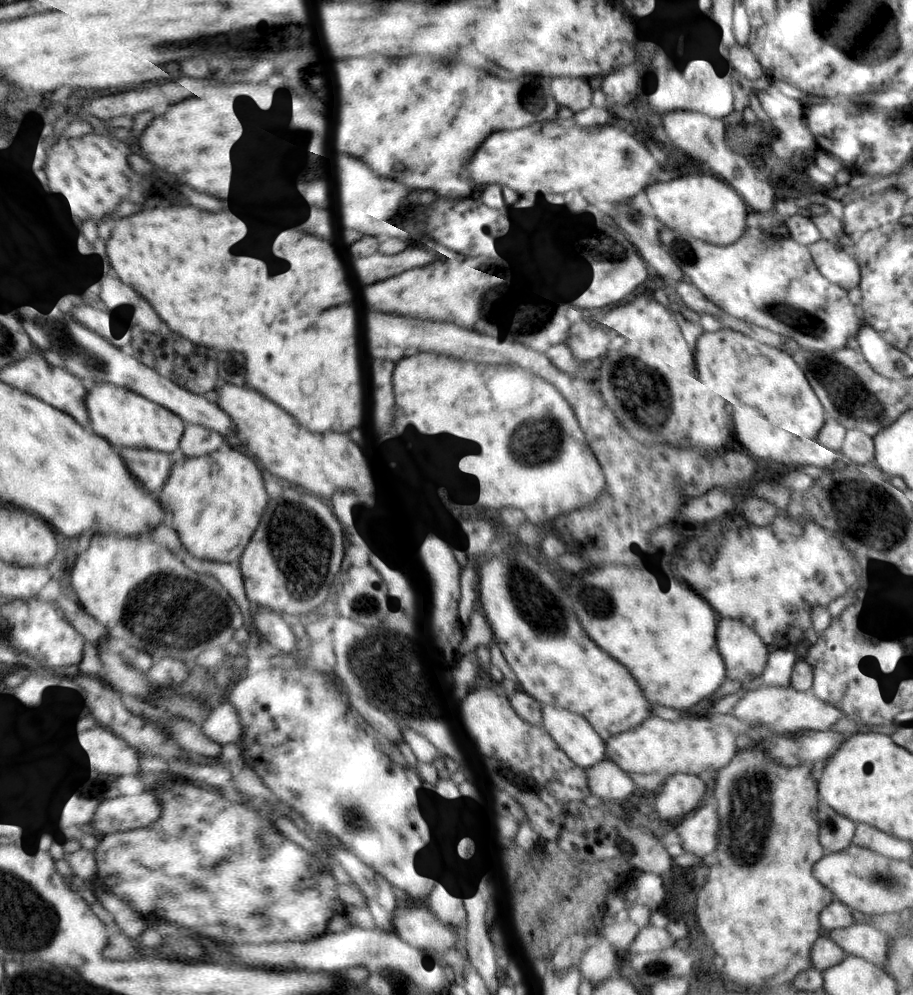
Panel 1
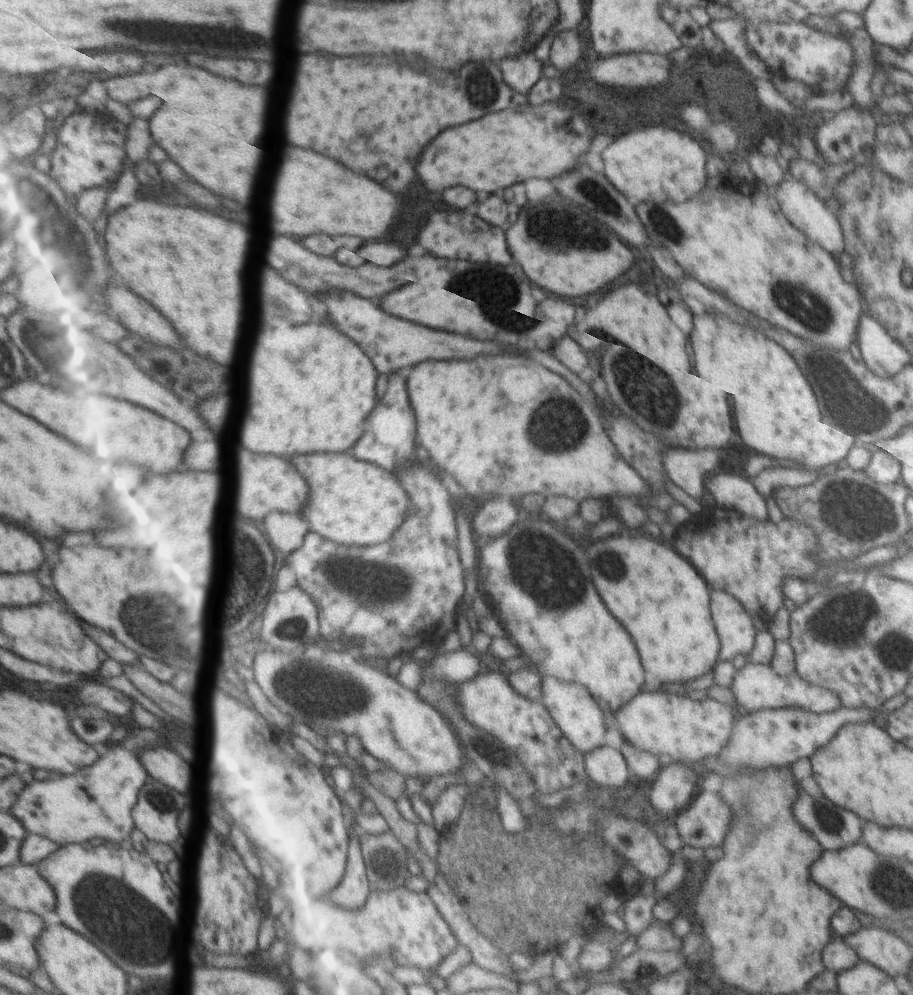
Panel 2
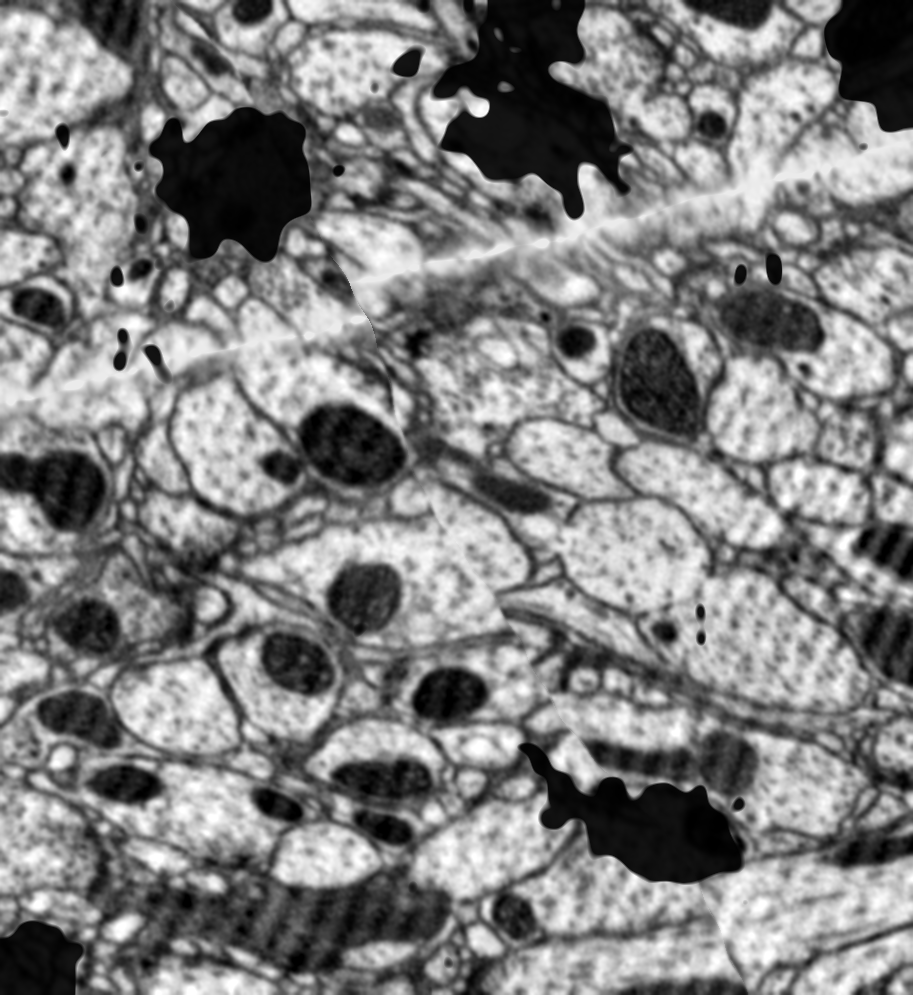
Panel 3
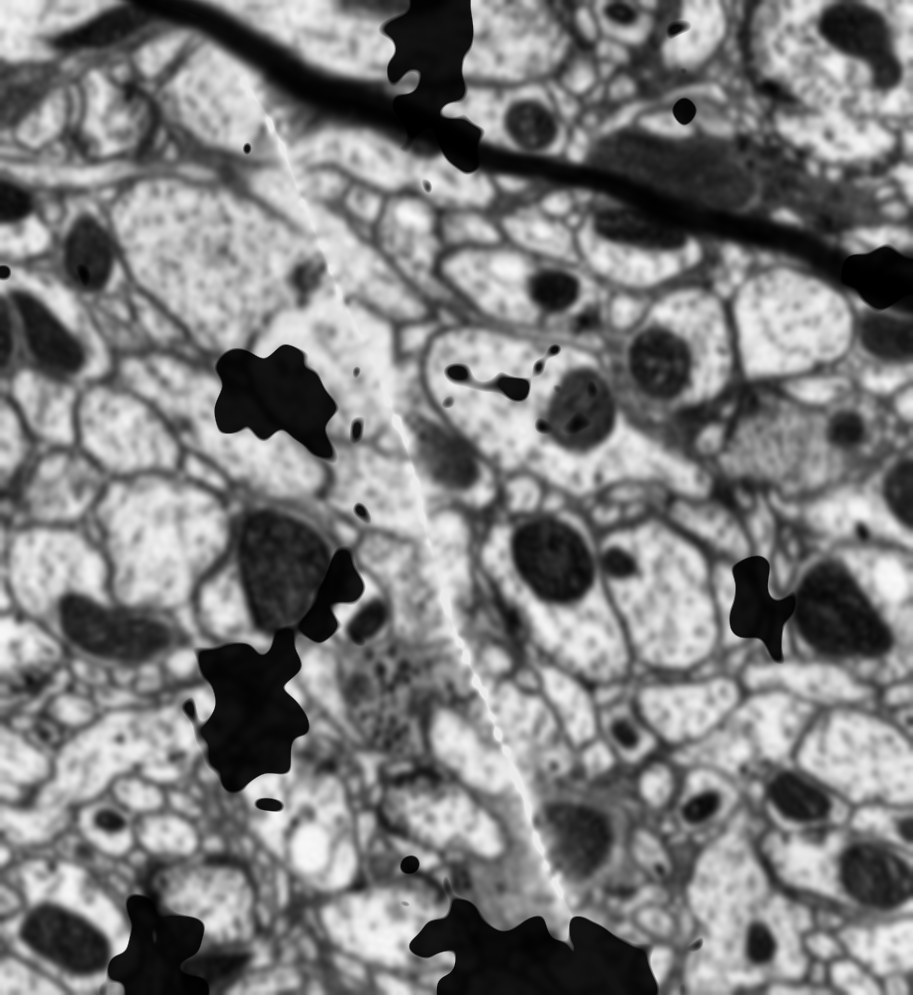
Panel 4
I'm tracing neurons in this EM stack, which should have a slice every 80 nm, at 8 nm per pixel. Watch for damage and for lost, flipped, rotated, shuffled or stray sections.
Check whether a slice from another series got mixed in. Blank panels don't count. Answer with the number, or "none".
none

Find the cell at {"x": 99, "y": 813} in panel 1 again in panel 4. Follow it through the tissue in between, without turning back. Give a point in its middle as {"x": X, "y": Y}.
{"x": 162, "y": 834}

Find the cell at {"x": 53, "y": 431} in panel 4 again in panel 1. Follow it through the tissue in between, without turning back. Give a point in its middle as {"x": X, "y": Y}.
{"x": 57, "y": 386}

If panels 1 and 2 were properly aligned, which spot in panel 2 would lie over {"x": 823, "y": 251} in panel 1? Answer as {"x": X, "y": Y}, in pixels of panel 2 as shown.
{"x": 797, "y": 205}

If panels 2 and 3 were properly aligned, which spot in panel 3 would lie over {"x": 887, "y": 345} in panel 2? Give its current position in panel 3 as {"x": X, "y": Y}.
{"x": 57, "y": 773}

